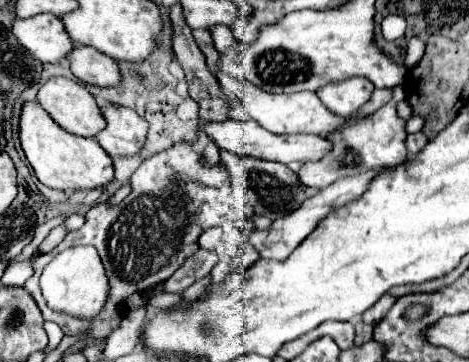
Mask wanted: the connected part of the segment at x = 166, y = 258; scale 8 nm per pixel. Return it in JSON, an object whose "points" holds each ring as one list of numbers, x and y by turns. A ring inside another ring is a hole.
{"points":[[178,142,172,148,144,160,132,180,132,192,126,200,114,208,106,202,94,204,86,214,86,224,78,232,68,232,66,238,48,254,38,254,32,260,34,274,26,280,24,288,36,300,44,314,44,320,56,322,64,334,78,334,96,326,98,338,106,338,120,326,120,316,126,310,126,300,134,292,146,292,168,280,184,262,198,250,198,236,210,226,222,226,230,220,232,196,230,174,222,164,204,164,204,156,194,152,192,142],[126,212,126,218,124,218],[80,244,92,244,98,248,106,274,110,276,112,290,106,308,90,322,74,320,62,312,54,312,46,306,38,288,38,278,44,266,64,248]]}

